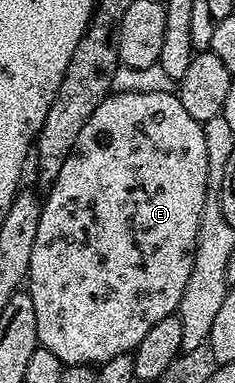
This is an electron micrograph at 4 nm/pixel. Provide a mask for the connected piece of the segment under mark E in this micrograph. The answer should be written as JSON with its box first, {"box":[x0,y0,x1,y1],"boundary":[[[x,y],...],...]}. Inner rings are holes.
{"box":[28,91,208,367],"boundary":[[[148,91],[147,93],[116,93],[105,97],[92,111],[80,139],[76,139],[74,150],[64,159],[60,175],[56,175],[54,184],[49,186],[47,197],[42,201],[42,214],[36,227],[36,243],[32,243],[32,259],[28,274],[28,292],[32,307],[36,307],[36,331],[38,344],[52,351],[63,366],[89,365],[97,367],[116,355],[133,354],[134,348],[160,323],[160,319],[177,314],[180,295],[188,287],[188,275],[192,275],[192,263],[196,255],[196,243],[200,231],[200,215],[206,202],[208,187],[208,147],[204,147],[203,122],[192,119],[184,103],[180,103],[177,92]]]}

